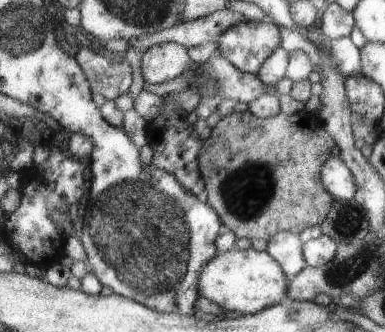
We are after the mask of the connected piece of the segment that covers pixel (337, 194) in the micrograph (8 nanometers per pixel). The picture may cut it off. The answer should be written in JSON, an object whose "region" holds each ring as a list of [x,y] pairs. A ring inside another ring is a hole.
{"region":[[[334,156],[322,169],[322,181],[337,200],[354,200],[358,195],[358,181],[352,167],[341,156]]]}

